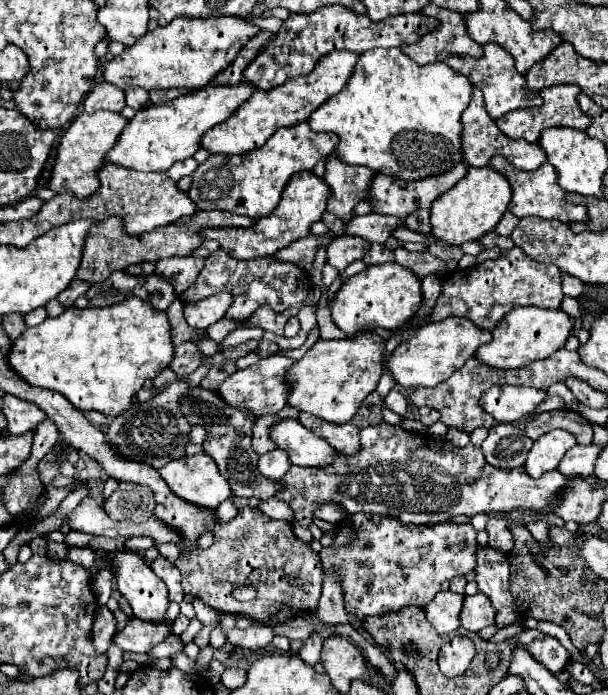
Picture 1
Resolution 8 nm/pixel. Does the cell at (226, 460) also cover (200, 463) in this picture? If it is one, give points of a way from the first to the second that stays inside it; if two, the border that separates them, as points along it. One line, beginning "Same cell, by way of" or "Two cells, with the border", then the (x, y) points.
Two cells, with the border (203, 451), (214, 460), (214, 463), (217, 463), (221, 476), (230, 484), (232, 495)

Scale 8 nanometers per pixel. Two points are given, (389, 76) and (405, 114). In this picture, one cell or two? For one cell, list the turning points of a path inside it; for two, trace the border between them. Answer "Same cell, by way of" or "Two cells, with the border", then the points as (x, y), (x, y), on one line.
Same cell, by way of (395, 94)

